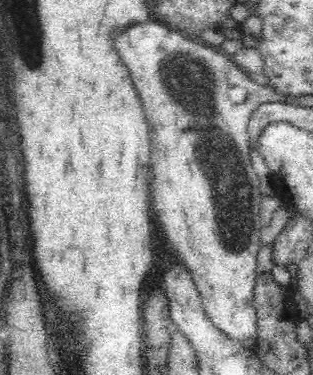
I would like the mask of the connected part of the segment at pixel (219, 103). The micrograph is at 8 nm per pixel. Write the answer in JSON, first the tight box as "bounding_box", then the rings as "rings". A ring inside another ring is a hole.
{"bounding_box":[113,19,286,350],"rings":[[[153,19],[147,22],[133,23],[133,26],[127,26],[127,28],[115,38],[115,44],[113,45],[115,45],[115,49],[119,51],[121,60],[127,66],[127,69],[130,70],[130,78],[139,94],[149,128],[148,138],[151,145],[149,179],[149,192],[152,200],[151,209],[156,212],[156,217],[159,218],[159,224],[161,224],[167,240],[171,242],[172,248],[176,250],[174,254],[176,254],[180,262],[189,269],[194,285],[199,291],[204,311],[211,319],[211,322],[231,340],[242,344],[247,349],[255,350],[257,342],[257,313],[255,313],[255,307],[253,307],[253,292],[257,276],[257,252],[259,252],[262,246],[260,238],[263,226],[261,216],[259,215],[262,194],[259,191],[259,178],[251,163],[252,148],[248,136],[247,124],[253,112],[258,107],[261,107],[261,104],[276,101],[283,101],[285,103],[286,98],[283,97],[283,95],[279,95],[277,91],[270,87],[261,86],[261,84],[251,81],[245,71],[234,63],[232,56],[223,52],[221,49],[207,46],[200,39],[193,38],[175,27],[161,24]],[[233,87],[242,87],[247,90],[247,98],[245,98],[241,104],[233,104],[233,102],[229,100],[229,90]]]}

